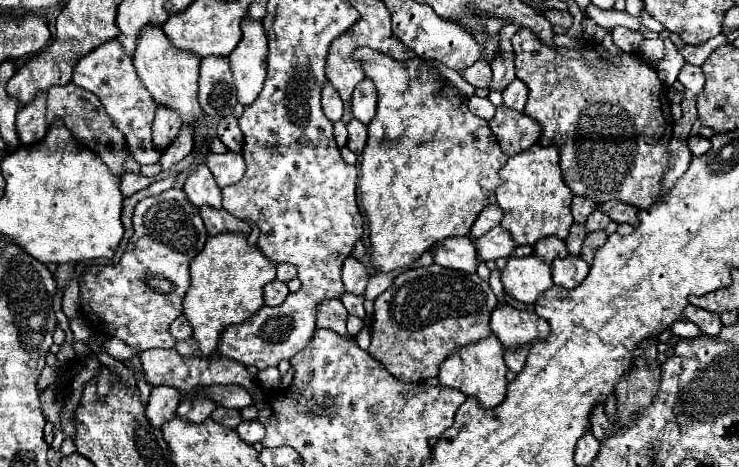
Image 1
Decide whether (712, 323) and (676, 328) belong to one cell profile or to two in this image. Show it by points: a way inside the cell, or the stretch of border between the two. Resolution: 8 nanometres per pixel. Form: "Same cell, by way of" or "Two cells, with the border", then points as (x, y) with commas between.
Two cells, with the border (684, 318), (689, 318), (693, 323), (695, 323), (695, 325), (697, 325), (697, 327), (702, 331), (702, 334)

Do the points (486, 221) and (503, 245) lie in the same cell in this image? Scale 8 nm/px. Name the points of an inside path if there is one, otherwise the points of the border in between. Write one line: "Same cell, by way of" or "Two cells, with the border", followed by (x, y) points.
Two cells, with the border (472, 240), (478, 239), (481, 235), (485, 235), (485, 233), (500, 225)

